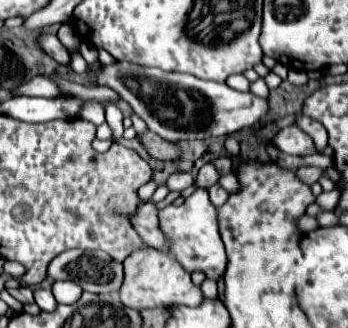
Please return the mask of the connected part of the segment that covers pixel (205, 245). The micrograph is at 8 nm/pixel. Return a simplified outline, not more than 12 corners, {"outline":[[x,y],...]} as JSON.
{"outline":[[205,188],[159,212],[169,254],[219,280],[227,256]]}

